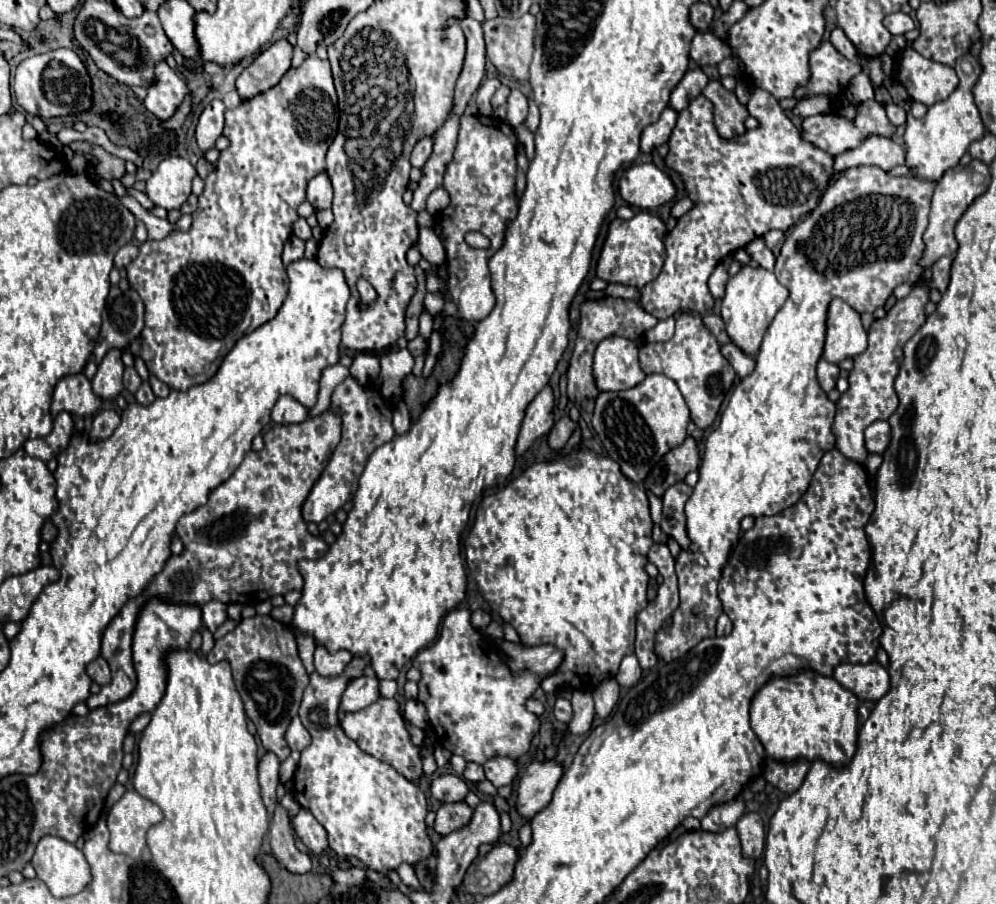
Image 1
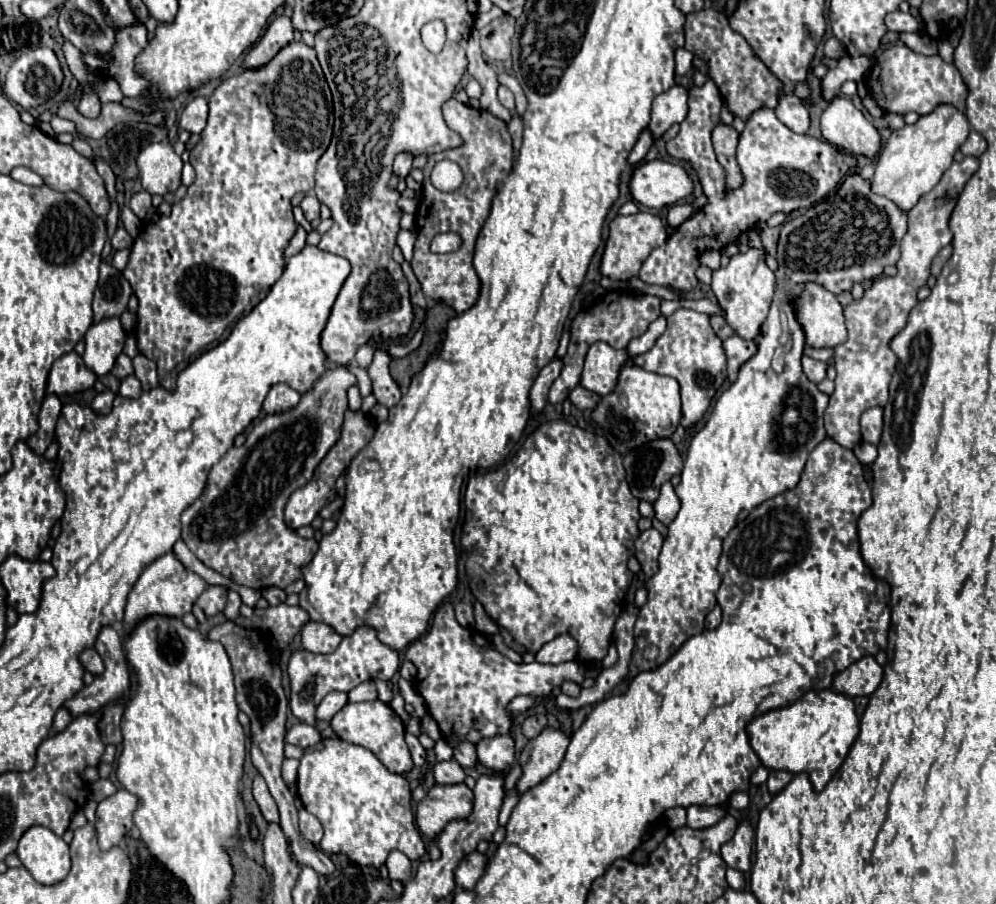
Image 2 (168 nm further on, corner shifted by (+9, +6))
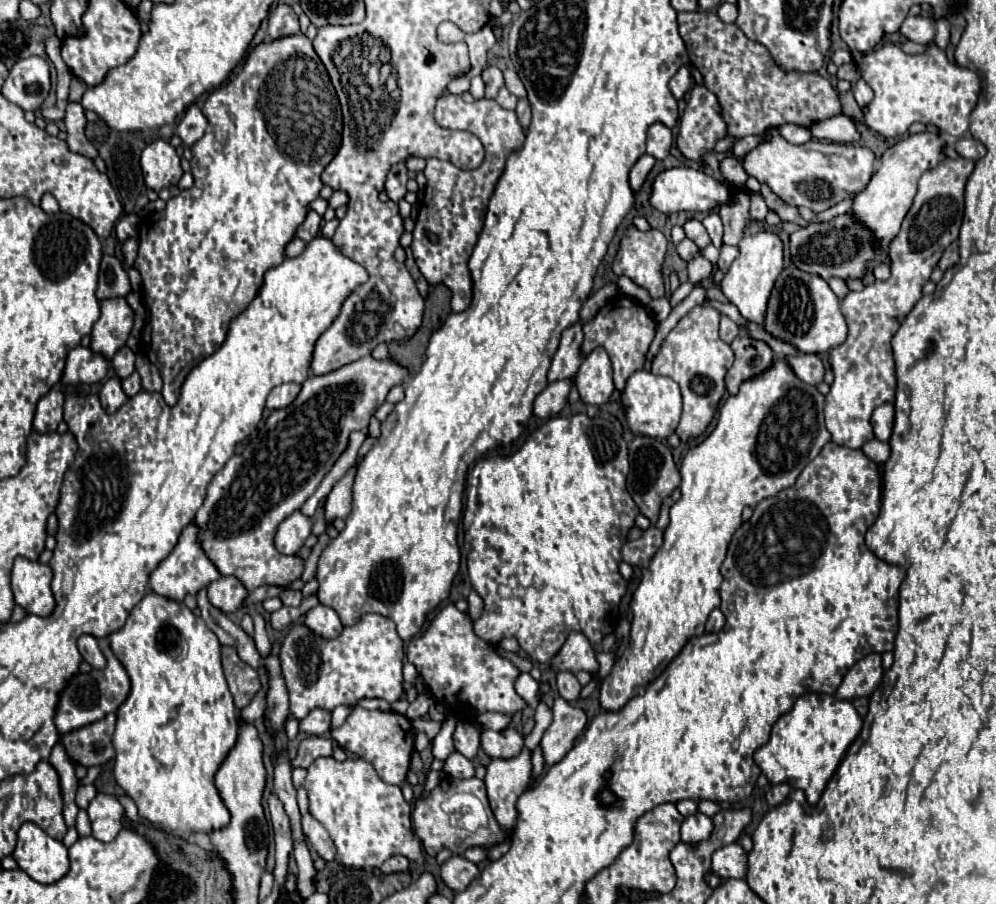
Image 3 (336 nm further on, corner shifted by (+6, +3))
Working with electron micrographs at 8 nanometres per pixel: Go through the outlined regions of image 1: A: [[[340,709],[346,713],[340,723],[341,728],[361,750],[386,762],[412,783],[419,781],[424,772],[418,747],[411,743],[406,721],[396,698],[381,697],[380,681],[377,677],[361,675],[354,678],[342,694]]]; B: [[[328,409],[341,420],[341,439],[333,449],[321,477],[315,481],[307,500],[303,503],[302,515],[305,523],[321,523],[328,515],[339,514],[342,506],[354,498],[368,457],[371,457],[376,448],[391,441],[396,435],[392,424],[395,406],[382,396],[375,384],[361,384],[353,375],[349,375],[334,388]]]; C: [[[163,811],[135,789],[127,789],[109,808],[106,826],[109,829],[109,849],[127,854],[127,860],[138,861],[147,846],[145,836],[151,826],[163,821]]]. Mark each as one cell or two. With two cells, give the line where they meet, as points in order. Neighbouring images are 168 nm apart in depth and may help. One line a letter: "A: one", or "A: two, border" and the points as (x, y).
A: two, border (380, 697), (365, 707), (346, 713)
B: one
C: one

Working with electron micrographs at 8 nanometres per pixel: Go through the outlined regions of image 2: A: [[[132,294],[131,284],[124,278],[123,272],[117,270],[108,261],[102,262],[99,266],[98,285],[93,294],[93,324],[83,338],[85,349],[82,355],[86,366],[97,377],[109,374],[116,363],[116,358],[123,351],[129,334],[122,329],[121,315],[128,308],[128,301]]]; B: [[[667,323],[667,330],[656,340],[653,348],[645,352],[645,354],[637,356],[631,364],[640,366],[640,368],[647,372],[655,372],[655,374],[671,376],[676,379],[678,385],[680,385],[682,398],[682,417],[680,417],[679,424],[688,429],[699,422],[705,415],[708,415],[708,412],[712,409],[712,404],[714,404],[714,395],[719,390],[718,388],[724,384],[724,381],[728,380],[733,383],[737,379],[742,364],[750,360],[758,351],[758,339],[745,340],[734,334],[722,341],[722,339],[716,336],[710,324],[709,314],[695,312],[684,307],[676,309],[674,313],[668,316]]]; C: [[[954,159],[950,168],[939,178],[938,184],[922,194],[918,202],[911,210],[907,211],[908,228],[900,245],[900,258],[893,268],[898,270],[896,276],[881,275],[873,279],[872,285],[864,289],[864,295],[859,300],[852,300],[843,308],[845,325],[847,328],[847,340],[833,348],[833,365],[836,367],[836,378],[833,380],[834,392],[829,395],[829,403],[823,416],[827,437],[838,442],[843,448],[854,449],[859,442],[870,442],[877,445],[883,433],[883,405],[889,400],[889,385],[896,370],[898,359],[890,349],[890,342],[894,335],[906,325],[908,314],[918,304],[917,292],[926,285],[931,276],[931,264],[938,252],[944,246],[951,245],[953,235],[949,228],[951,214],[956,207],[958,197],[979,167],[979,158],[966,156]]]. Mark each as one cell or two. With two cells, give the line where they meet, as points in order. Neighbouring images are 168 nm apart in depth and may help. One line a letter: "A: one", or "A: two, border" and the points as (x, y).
A: two, border (120, 317), (105, 317), (102, 320), (93, 322)
B: two, border (723, 341), (722, 347), (726, 356), (727, 379)
C: two, border (881, 406), (869, 407), (860, 416), (861, 440)

